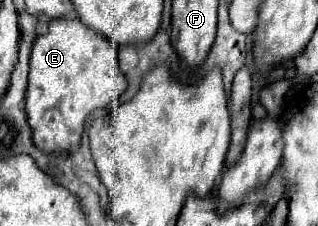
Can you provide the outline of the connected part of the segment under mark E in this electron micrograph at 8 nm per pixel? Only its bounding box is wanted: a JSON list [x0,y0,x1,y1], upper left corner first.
[25,19,127,153]

